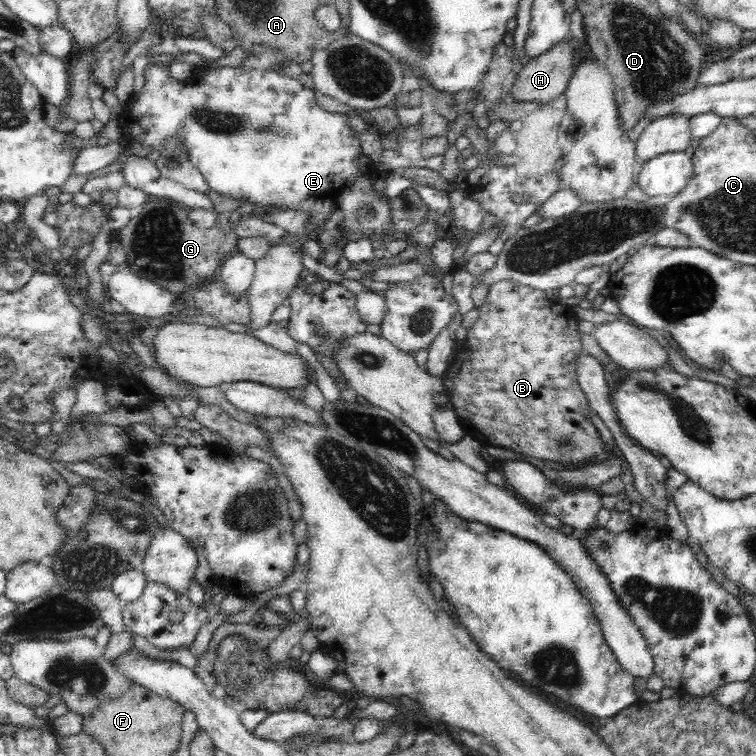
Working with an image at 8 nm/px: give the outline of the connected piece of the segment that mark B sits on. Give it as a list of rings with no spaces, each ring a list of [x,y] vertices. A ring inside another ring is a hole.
[[[501,280],[489,288],[485,302],[479,308],[477,321],[467,330],[467,339],[457,349],[456,356],[451,360],[450,366],[443,376],[445,395],[452,402],[452,406],[456,408],[456,413],[465,435],[470,435],[476,441],[480,441],[484,447],[510,448],[516,454],[526,454],[526,456],[544,458],[544,460],[558,460],[558,462],[566,462],[566,464],[568,462],[570,464],[572,462],[582,462],[582,460],[596,460],[596,463],[600,463],[602,460],[608,459],[608,456],[602,450],[600,434],[593,425],[591,417],[588,416],[591,412],[588,397],[584,395],[580,383],[577,382],[578,358],[584,353],[580,336],[581,332],[578,330],[578,321],[579,319],[572,306],[556,302],[552,297],[546,295],[544,291],[536,290],[533,287],[525,287],[508,280]]]

